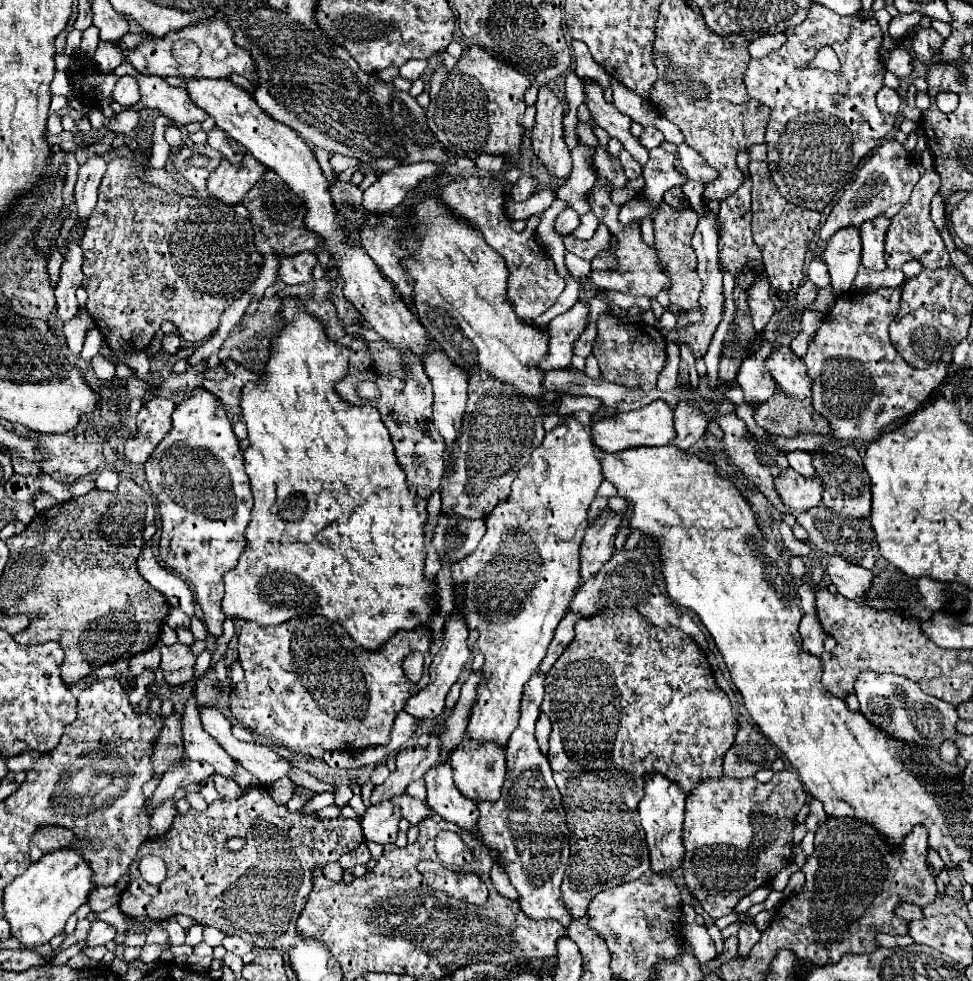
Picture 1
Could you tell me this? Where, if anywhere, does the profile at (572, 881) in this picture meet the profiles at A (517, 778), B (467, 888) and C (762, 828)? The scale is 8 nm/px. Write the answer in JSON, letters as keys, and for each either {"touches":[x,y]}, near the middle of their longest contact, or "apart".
{"A":{"touches":[568,836]},"B":"apart","C":{"touches":[704,780]}}

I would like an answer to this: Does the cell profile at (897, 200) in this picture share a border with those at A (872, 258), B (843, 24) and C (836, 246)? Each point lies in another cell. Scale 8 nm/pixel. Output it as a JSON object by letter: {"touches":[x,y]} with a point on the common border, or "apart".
{"A":{"touches":[873,219]},"B":{"touches":[853,177]},"C":{"touches":[833,234]}}

